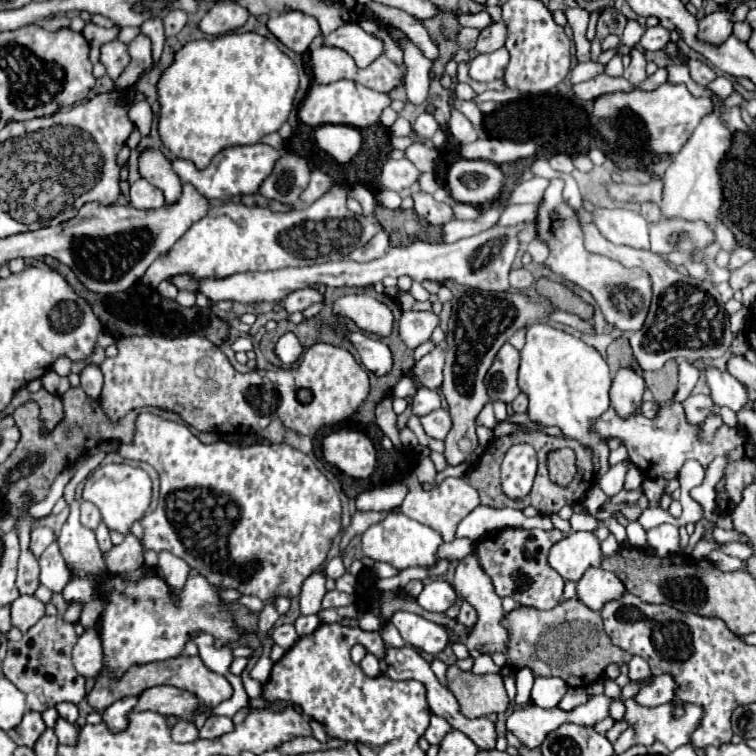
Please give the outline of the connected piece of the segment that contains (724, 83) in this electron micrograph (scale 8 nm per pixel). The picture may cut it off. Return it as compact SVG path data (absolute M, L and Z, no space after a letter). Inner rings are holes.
M719 76L719 78L715 78L711 84L709 84L709 88L717 94L717 96L729 96L731 92L733 92L733 86L731 86L731 82L725 78L725 76Z

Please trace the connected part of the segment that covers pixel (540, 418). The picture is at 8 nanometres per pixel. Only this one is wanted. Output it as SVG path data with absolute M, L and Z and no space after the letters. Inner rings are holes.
M543 322L529 326L525 346L521 350L519 388L529 396L529 420L541 422L545 426L559 426L565 438L579 440L581 444L585 444L589 448L593 446L595 434L593 434L591 422L609 408L609 388L611 388L609 366L595 348L591 348L585 342L581 342L579 338L565 334L561 330L555 330Z

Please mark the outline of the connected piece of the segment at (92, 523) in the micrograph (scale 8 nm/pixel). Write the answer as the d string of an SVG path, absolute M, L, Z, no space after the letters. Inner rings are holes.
M83 500L83 502L81 502L81 524L83 524L85 528L95 530L99 522L101 522L101 514L99 514L97 506L95 506L93 502L85 502L85 500Z

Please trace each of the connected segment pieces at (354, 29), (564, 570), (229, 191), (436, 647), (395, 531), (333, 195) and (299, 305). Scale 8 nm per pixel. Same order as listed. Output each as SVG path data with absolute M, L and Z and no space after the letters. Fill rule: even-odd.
M345 24L323 38L323 44L345 50L359 68L367 68L377 56L383 56L383 40L365 32L359 24Z
M571 532L549 552L549 566L571 582L577 582L587 568L599 564L601 550L593 532Z
M253 144L253 146L233 146L221 150L209 168L197 170L189 160L173 160L171 168L177 172L181 178L181 184L193 184L203 196L207 198L233 198L233 196L243 196L243 194L253 194L259 184L269 176L273 164L285 150L273 150L267 144Z
M395 612L391 618L391 624L399 630L401 638L425 654L437 656L443 652L443 648L449 644L449 634L443 626L429 622L417 614L411 612Z
M389 514L381 524L371 526L363 536L361 536L361 548L363 554L375 562L387 562L397 570L405 570L405 568L413 568L413 566L433 566L439 556L437 550L443 544L443 538L437 530L415 522L411 518L407 518L405 514Z
M333 184L321 200L291 212L273 212L241 202L213 206L207 216L197 220L177 240L169 254L157 258L147 268L141 284L157 288L165 278L181 272L191 272L197 278L225 278L247 270L279 270L343 260L351 250L367 244L377 232L377 224L371 218L349 212L345 200L347 190Z
M303 288L303 290L295 290L295 292L291 292L281 304L283 304L283 308L287 310L287 314L293 314L293 312L305 310L305 308L309 308L311 304L321 302L321 300L323 300L323 296L319 294L319 290Z

